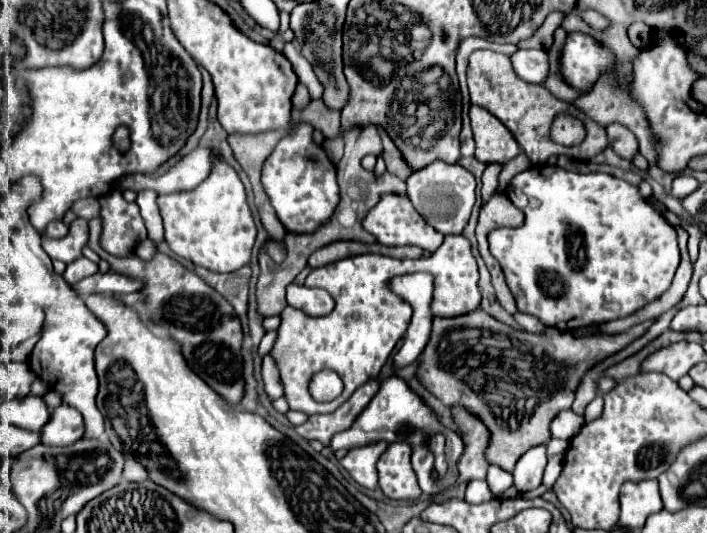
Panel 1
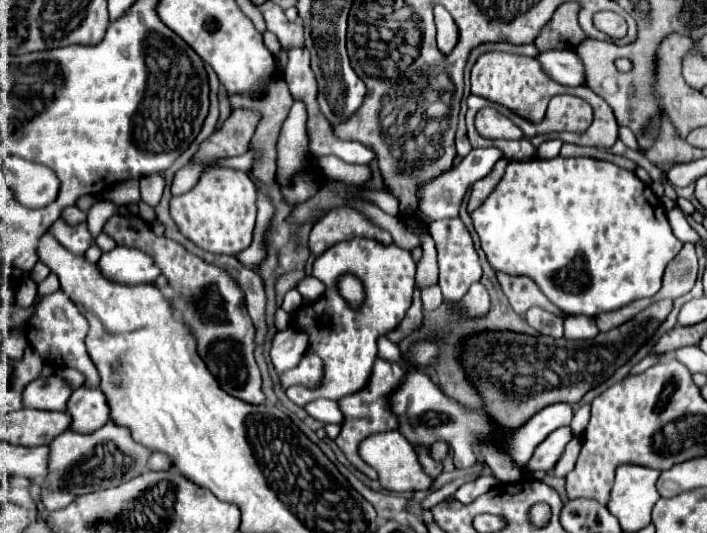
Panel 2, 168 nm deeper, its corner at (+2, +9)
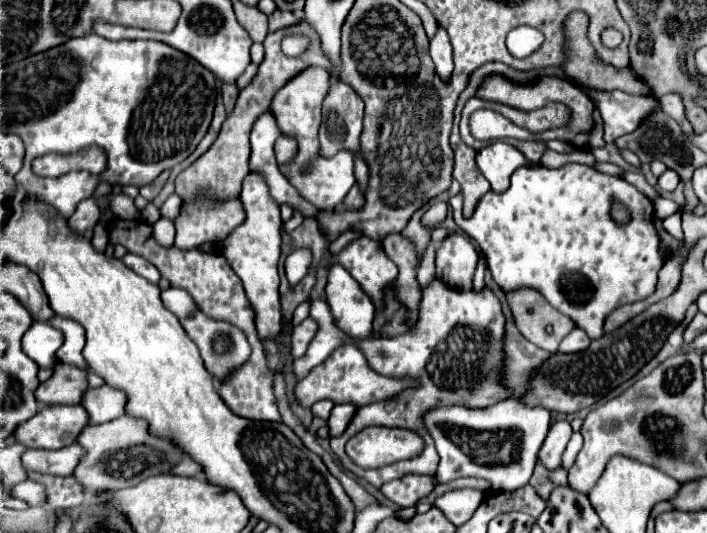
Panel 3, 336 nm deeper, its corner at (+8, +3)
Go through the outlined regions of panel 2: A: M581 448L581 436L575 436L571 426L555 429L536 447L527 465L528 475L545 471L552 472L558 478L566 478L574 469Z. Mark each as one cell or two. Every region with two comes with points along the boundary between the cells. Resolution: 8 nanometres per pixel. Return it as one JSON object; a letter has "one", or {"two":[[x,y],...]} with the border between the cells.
{"A":{"two":[[574,435],[565,445],[551,471]]}}

